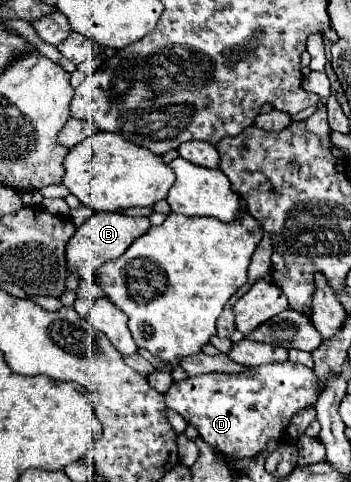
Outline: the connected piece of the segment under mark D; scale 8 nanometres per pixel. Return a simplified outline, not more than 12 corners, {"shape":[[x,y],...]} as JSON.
{"shape":[[282,362],[174,382],[166,406],[218,454],[258,456],[314,408]]}

